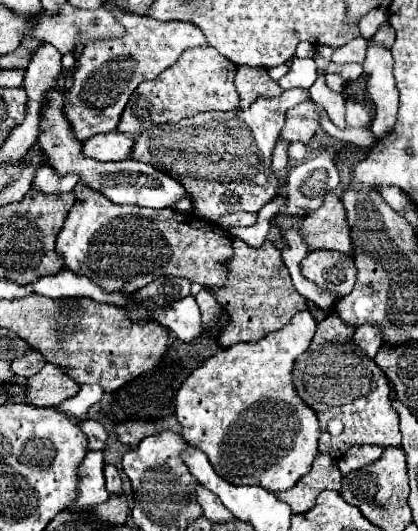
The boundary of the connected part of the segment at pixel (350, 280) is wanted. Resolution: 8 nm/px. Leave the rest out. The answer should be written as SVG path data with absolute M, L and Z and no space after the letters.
M310 251L302 263L300 263L300 269L302 269L302 275L316 283L318 287L330 291L330 293L336 293L340 297L348 295L354 287L354 279L356 279L356 267L352 265L352 257L350 255L344 255L344 253L338 253L338 251Z

